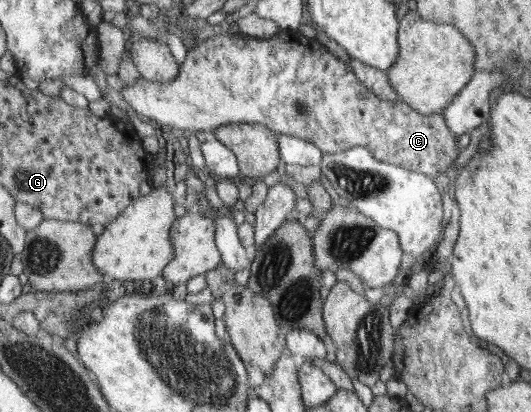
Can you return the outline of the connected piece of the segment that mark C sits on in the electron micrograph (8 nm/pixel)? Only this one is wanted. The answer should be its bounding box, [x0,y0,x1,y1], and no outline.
[121,28,459,177]

